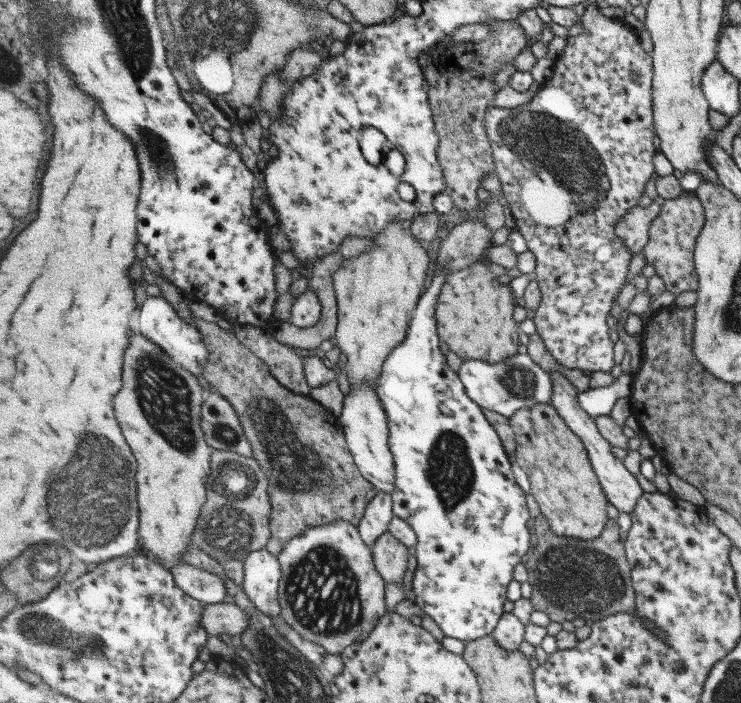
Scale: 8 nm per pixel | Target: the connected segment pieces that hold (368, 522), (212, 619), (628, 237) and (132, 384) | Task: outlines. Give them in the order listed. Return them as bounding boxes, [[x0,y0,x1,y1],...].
[[357,491,394,548],[201,604,251,636],[616,204,662,256],[117,332,215,570]]

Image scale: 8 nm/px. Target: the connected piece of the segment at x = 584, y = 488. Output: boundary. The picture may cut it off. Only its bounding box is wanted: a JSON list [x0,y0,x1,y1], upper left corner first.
[510,403,609,541]

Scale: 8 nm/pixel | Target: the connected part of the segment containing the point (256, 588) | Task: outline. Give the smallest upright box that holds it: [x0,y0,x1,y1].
[242,548,284,619]

